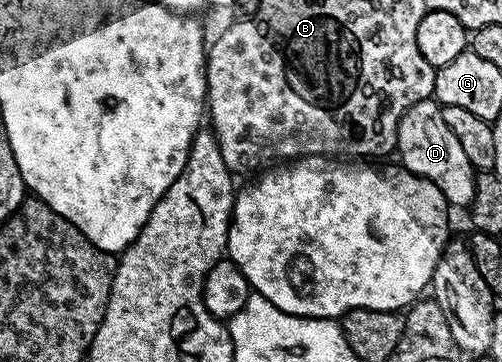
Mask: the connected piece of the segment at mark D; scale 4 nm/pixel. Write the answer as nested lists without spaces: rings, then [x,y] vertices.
[[[427,98],[404,113],[396,126],[395,153],[400,154],[399,165],[412,174],[430,180],[438,188],[438,192],[442,192],[449,207],[471,207],[476,191],[477,171],[472,169],[470,160],[466,160],[466,151],[462,144],[458,144],[454,132],[450,132],[446,120],[442,120],[442,107],[439,102]]]

